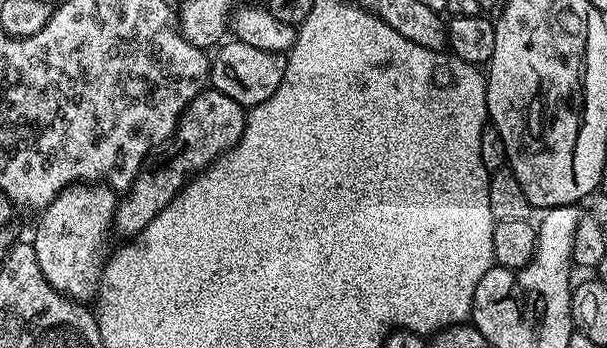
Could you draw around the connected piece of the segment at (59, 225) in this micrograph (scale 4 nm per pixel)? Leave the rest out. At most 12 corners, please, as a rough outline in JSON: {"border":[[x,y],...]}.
{"border":[[70,185],[32,244],[53,289],[98,296],[119,198]]}

